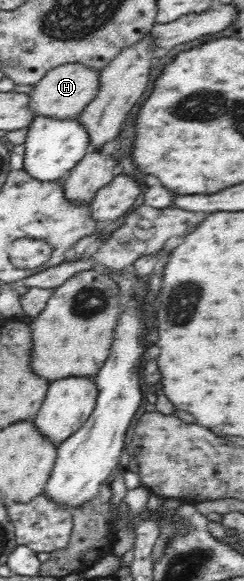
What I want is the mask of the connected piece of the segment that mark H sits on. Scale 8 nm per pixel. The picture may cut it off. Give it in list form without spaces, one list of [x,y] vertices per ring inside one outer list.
[[[82,62],[64,64],[48,71],[34,89],[29,92],[30,106],[35,116],[55,116],[66,120],[66,118],[77,118],[79,114],[90,104],[99,91],[100,68],[84,66]]]

